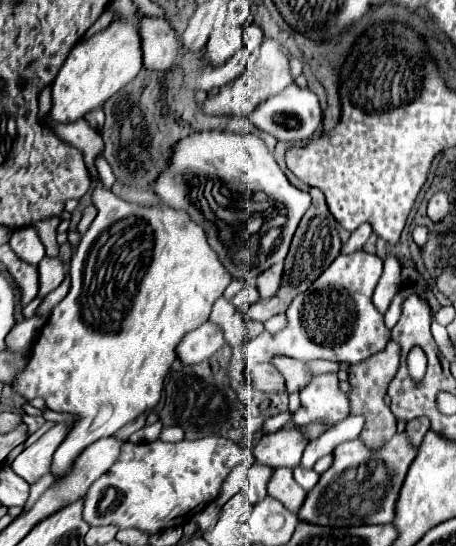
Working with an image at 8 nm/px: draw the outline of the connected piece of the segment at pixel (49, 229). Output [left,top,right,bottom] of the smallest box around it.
[32,217,60,257]

